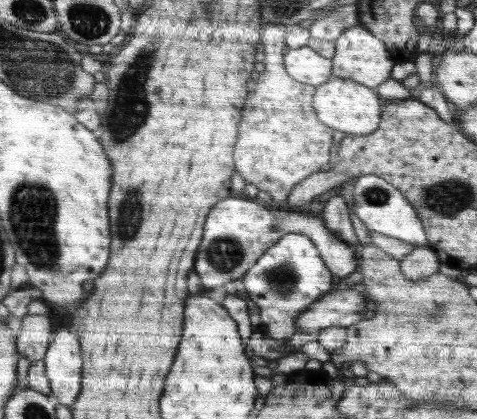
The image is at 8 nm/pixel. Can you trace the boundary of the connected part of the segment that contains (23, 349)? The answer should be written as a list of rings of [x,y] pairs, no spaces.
[[[48,314],[24,316],[18,341],[20,355],[30,363],[44,359],[52,333],[52,321]]]

